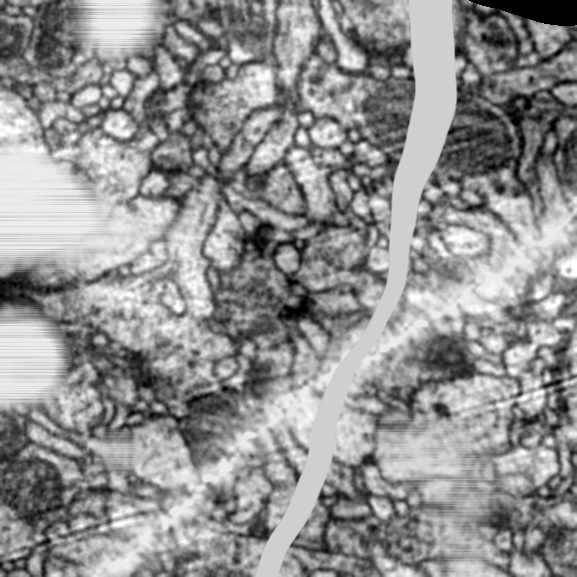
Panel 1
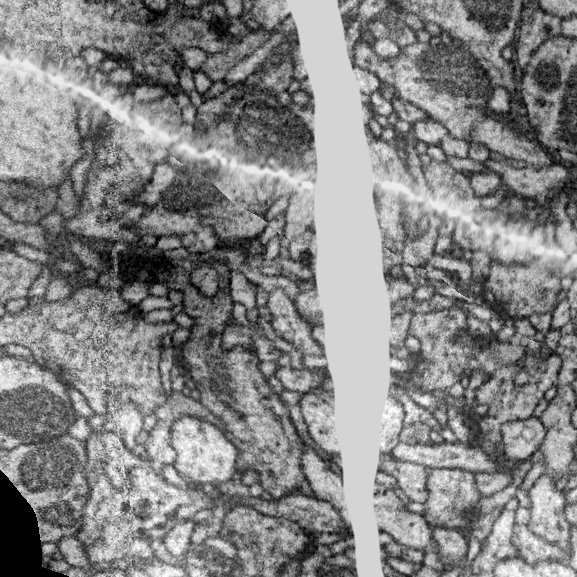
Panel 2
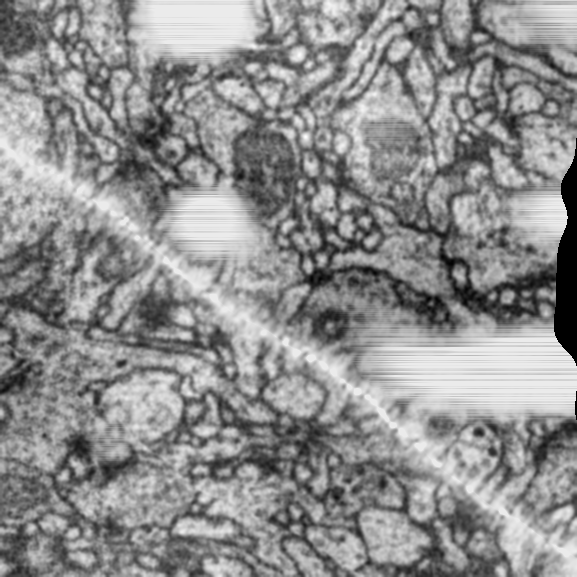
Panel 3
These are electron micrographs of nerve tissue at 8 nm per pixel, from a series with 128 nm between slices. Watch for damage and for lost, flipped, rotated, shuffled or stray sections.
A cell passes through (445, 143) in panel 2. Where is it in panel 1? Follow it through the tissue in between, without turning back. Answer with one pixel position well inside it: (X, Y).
(431, 190)

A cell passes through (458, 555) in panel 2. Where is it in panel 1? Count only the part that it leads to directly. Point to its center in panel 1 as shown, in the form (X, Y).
(382, 508)

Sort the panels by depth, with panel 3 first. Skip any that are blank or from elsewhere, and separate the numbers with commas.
3, 1, 2

